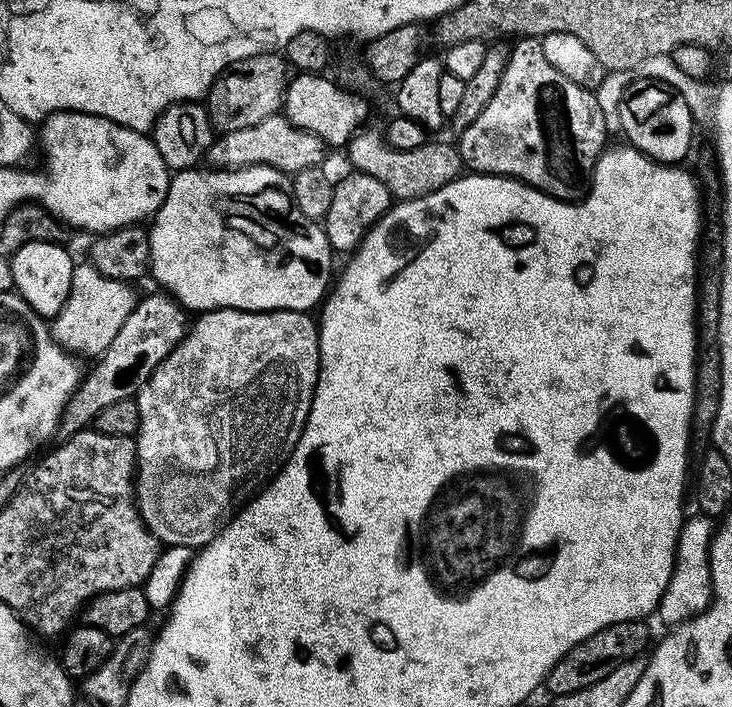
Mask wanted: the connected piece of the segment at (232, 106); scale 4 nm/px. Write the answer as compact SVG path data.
M263 52L242 62L234 62L208 90L206 107L213 129L220 134L243 130L246 126L254 126L254 122L262 122L262 118L277 115L281 111L289 79L290 65L280 52Z

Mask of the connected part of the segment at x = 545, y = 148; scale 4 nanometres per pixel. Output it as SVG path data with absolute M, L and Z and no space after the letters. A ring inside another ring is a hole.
M520 38L511 45L508 65L502 74L502 82L498 82L498 90L494 90L494 98L486 102L486 110L470 122L467 130L459 133L458 147L463 167L473 173L509 176L548 196L575 202L588 195L592 172L600 161L600 153L605 151L604 139L608 140L609 136L606 118L598 106L595 91L570 82L566 74L558 74L558 70L546 62L539 39Z

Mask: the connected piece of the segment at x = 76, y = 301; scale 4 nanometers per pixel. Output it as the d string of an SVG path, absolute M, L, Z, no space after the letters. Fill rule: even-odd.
M90 262L77 263L72 270L70 294L62 306L62 310L51 321L50 331L53 341L64 351L77 357L92 356L98 358L114 342L118 330L122 330L122 322L130 318L132 308L136 304L137 293L132 293L131 283L106 278Z

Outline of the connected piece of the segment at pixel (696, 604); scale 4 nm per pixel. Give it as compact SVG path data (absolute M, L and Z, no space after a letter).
M703 514L687 517L681 525L678 542L675 546L674 566L671 570L670 582L659 600L657 617L668 624L675 626L684 620L704 611L712 599L712 579L709 568L709 546L716 526L713 519Z

